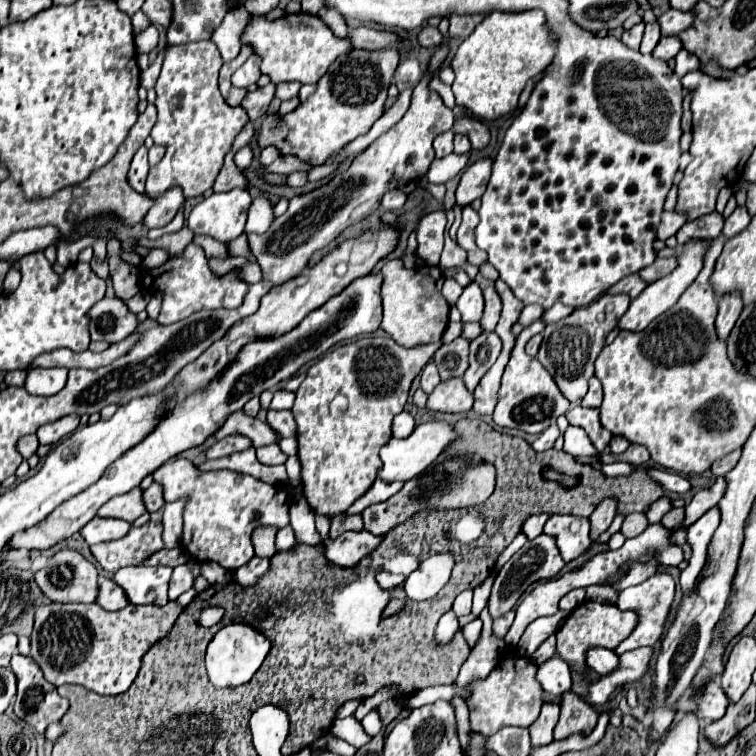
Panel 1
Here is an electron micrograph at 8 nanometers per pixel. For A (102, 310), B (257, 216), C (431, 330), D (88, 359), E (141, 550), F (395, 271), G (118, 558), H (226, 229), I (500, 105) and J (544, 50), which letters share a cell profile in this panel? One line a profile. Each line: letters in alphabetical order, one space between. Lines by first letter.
A
B
C F
D
E G
H
I J

